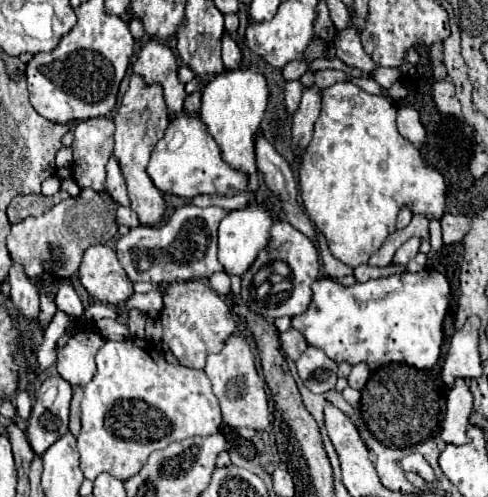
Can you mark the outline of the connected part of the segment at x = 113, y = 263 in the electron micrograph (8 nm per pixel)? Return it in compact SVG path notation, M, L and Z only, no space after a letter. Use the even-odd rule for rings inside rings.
M107 245L87 247L79 267L81 285L95 299L117 305L127 301L133 295L133 285L123 271L115 251Z

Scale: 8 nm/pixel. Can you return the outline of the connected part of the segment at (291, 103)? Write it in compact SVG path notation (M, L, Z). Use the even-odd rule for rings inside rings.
M287 81L285 83L285 105L287 105L287 117L291 117L297 107L299 107L299 101L301 101L301 93L303 93L303 87L299 81Z

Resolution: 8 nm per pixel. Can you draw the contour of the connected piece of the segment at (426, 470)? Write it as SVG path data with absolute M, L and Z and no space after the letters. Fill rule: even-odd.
M409 453L407 457L403 457L403 459L399 461L399 467L401 467L403 471L413 471L413 473L417 473L417 475L423 477L425 481L435 481L433 469L427 465L427 461L425 461L419 453Z

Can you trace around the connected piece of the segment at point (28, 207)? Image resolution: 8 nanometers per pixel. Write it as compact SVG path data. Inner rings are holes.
M17 195L9 207L7 207L7 217L11 223L19 223L27 217L37 217L43 215L47 209L55 205L55 197L45 197L45 195Z

